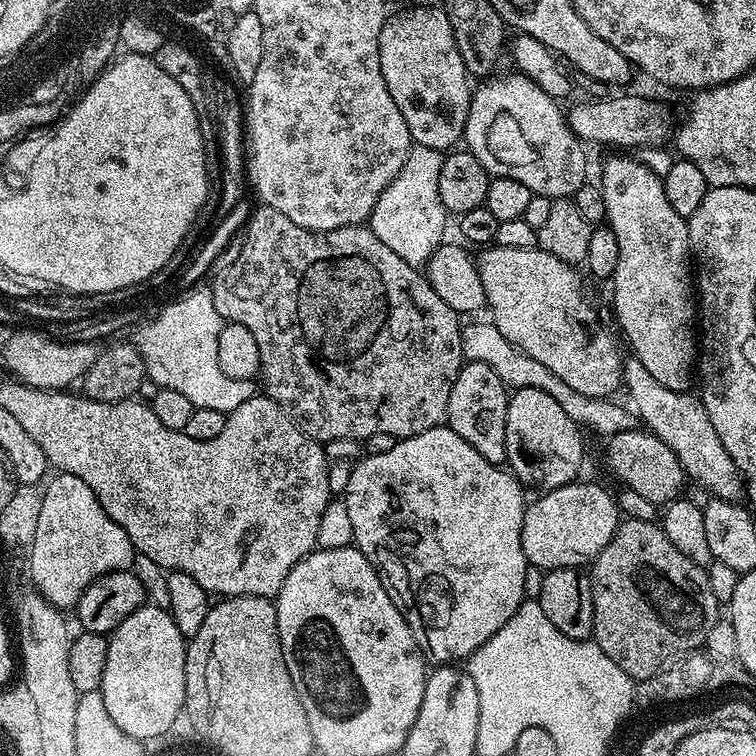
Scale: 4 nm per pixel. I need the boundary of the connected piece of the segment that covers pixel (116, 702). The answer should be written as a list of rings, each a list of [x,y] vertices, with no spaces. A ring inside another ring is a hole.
[[[145,602],[130,618],[126,618],[108,636],[106,652],[106,671],[102,674],[100,697],[106,702],[110,718],[134,739],[141,742],[156,740],[177,727],[184,712],[184,695],[186,694],[186,637],[178,630],[172,613],[167,607]]]

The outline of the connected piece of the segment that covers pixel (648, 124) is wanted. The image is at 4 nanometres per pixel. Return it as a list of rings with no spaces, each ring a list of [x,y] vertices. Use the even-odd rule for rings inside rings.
[[[604,96],[601,100],[580,100],[571,109],[567,109],[568,125],[572,127],[572,133],[581,142],[593,140],[596,144],[613,144],[616,150],[632,150],[628,148],[656,148],[659,144],[669,143],[674,132],[674,120],[672,124],[672,112],[664,104],[656,100],[647,100],[644,96]]]

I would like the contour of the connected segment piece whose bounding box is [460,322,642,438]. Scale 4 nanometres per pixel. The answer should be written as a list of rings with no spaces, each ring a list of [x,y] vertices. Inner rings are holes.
[[[485,322],[485,324],[465,323],[461,327],[460,333],[462,334],[462,350],[465,361],[473,360],[490,366],[490,370],[494,370],[500,375],[504,387],[509,390],[518,388],[546,390],[546,394],[550,394],[550,398],[554,398],[554,402],[558,402],[558,406],[562,406],[562,410],[566,410],[566,414],[570,414],[572,421],[580,425],[581,429],[588,431],[589,428],[590,431],[604,436],[603,438],[611,438],[626,430],[641,427],[642,421],[631,407],[623,408],[622,405],[615,404],[615,399],[612,398],[578,394],[578,390],[566,386],[566,382],[562,382],[562,378],[558,378],[558,374],[552,373],[547,366],[542,366],[542,362],[530,358],[530,354],[526,354],[521,348],[510,343],[502,334],[502,330],[498,330],[495,324],[491,322]]]

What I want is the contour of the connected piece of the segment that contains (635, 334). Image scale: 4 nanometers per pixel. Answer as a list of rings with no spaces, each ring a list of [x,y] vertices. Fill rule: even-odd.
[[[612,154],[616,156],[612,156],[609,158],[608,161],[604,164],[604,169],[600,172],[600,177],[598,177],[598,183],[600,189],[602,190],[602,198],[606,200],[606,214],[604,215],[604,219],[606,221],[607,227],[610,227],[614,230],[614,238],[618,238],[618,270],[614,270],[614,274],[612,275],[612,279],[610,281],[610,287],[613,288],[612,292],[612,304],[616,307],[616,320],[615,323],[618,325],[620,323],[619,331],[622,333],[624,331],[623,339],[626,341],[628,339],[628,344],[632,349],[630,349],[631,355],[636,356],[638,358],[638,362],[642,362],[642,366],[646,366],[646,370],[650,370],[650,374],[654,374],[654,378],[658,378],[658,382],[662,382],[662,386],[667,386],[669,390],[674,390],[675,392],[687,392],[689,389],[693,387],[694,384],[694,369],[697,367],[698,364],[698,300],[697,297],[694,295],[694,272],[688,269],[688,260],[690,256],[690,249],[688,247],[688,222],[687,219],[683,216],[679,216],[679,214],[671,208],[669,200],[666,198],[666,190],[664,189],[664,182],[663,179],[659,175],[656,176],[654,173],[651,172],[650,169],[647,168],[646,165],[643,164],[640,160],[631,160],[631,155],[628,154]]]

